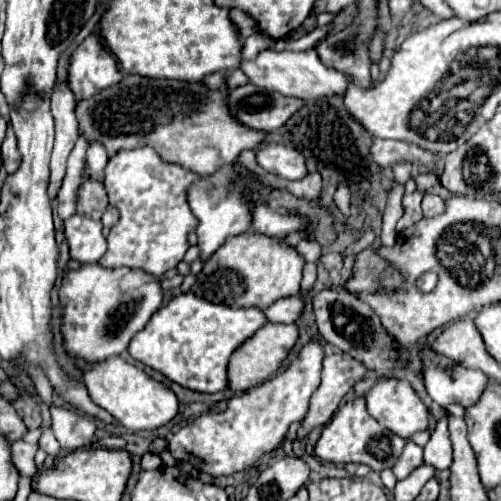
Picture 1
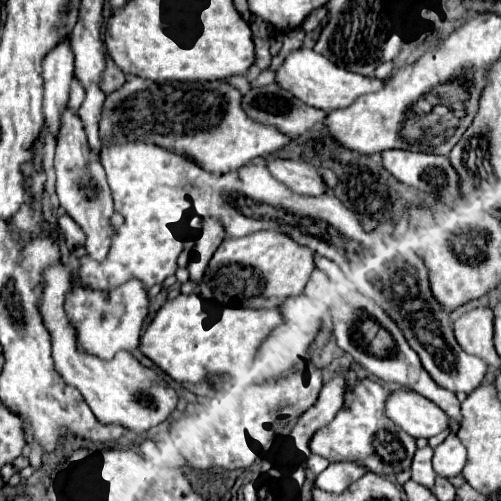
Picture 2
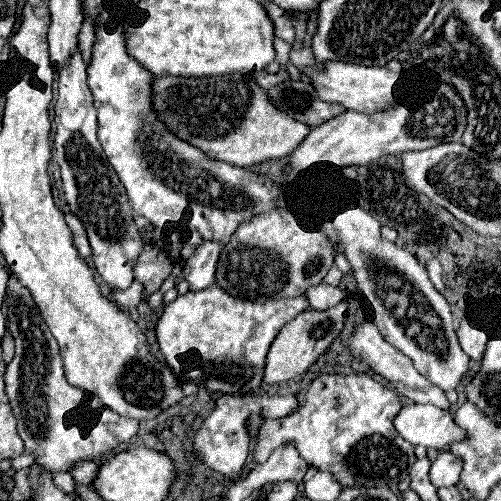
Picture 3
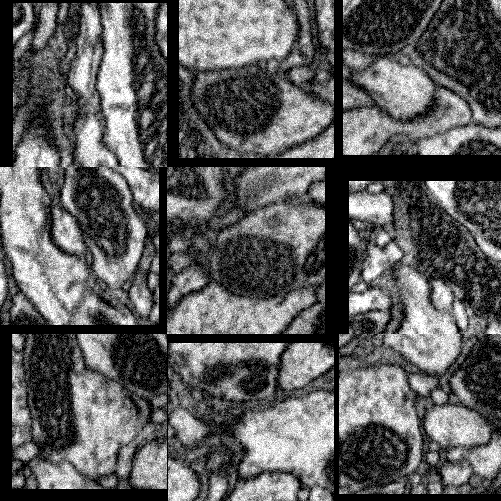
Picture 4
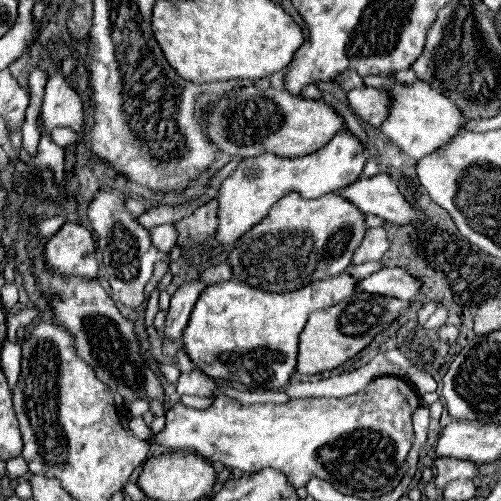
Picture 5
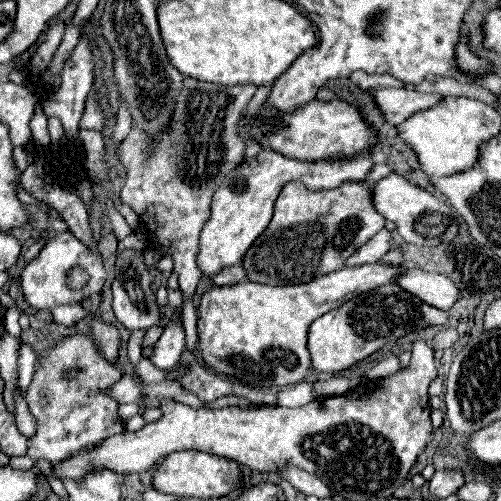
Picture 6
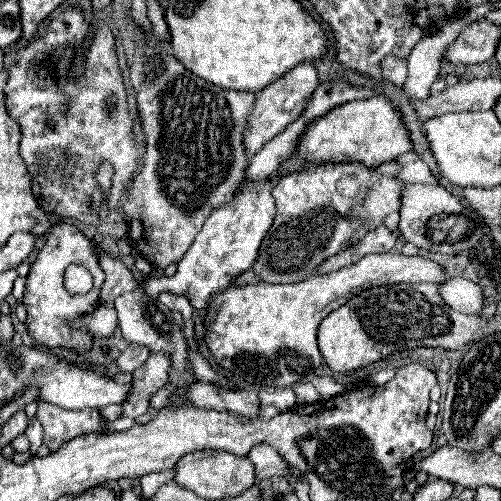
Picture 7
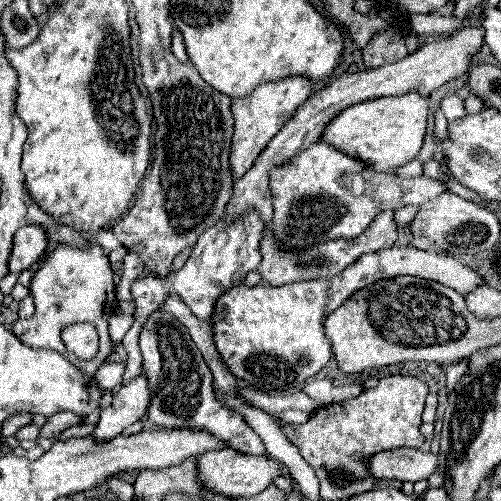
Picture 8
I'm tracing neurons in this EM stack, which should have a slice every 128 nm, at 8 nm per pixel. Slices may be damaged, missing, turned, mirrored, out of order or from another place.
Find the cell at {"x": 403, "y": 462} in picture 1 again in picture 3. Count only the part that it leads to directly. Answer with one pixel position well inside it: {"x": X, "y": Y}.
{"x": 420, "y": 474}

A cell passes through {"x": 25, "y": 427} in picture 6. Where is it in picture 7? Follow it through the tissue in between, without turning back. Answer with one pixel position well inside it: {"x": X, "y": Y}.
{"x": 35, "y": 433}

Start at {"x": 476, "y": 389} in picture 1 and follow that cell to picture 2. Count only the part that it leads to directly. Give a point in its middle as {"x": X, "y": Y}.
{"x": 163, "y": 197}

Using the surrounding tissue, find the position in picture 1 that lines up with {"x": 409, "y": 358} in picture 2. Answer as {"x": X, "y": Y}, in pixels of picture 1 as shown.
{"x": 404, "y": 362}

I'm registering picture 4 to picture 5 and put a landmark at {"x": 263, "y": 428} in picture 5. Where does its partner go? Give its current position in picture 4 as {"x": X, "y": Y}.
{"x": 263, "y": 437}

